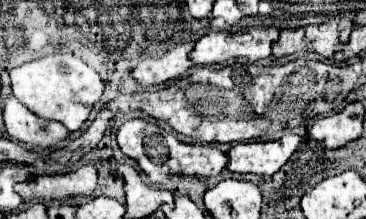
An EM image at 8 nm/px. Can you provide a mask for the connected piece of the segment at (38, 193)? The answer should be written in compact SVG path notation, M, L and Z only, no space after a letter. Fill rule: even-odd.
M84 164L76 172L38 176L32 182L16 184L16 192L26 202L42 202L44 198L72 198L72 196L92 196L96 190L96 168L94 164Z

